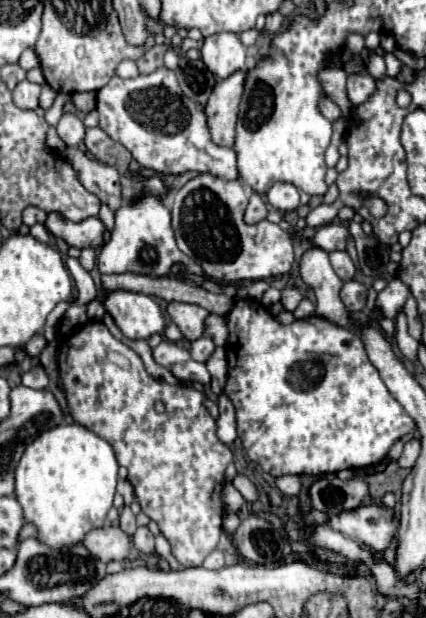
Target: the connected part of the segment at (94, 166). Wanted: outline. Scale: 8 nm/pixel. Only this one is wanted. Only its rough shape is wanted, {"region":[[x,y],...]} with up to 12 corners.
{"region":[[80,148],[62,156],[82,186],[116,212],[122,204],[116,168],[90,160]]}

